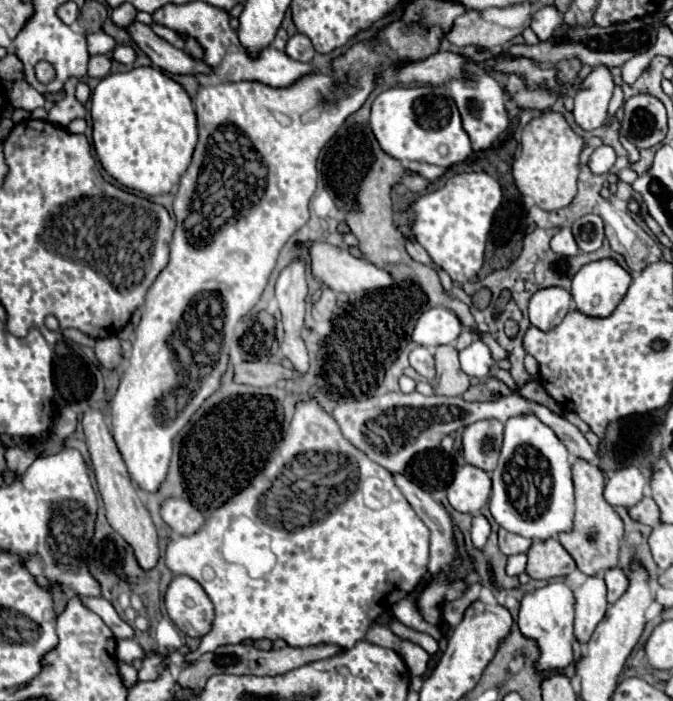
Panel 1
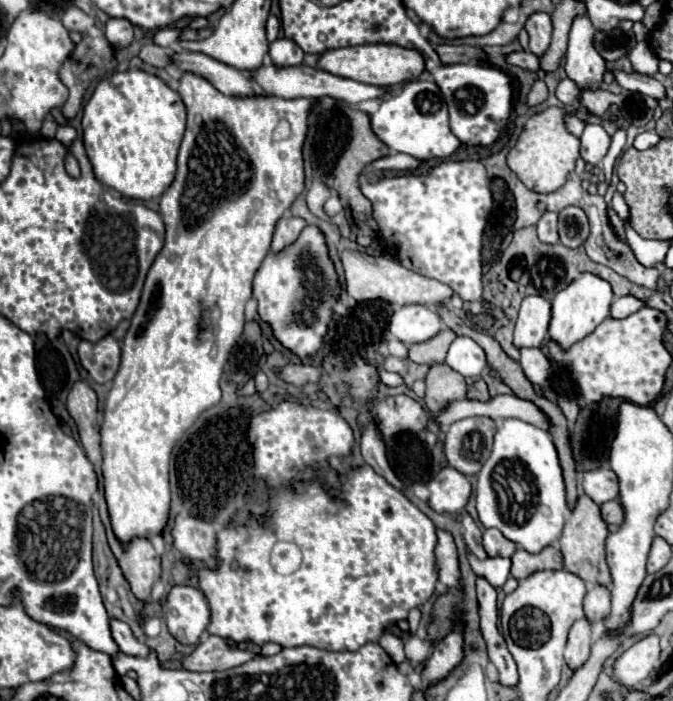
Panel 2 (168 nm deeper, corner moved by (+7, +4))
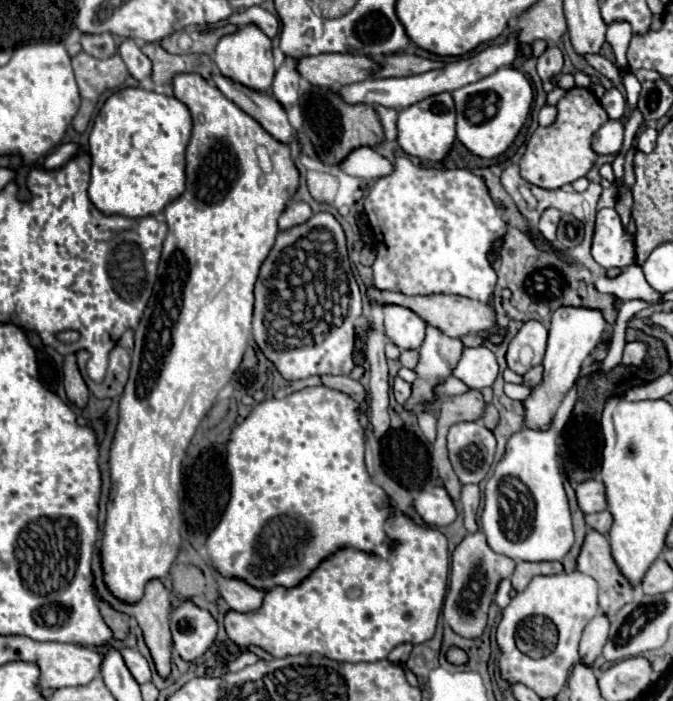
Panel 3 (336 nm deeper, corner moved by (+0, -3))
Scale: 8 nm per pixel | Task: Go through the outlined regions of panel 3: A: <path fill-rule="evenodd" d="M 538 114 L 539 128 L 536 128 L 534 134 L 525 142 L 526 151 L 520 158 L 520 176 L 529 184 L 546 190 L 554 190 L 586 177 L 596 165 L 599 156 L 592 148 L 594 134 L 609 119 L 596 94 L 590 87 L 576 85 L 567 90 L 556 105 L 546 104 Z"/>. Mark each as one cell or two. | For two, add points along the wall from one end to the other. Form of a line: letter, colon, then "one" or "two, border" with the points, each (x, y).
A: two, border (555, 105), (557, 109), (555, 118), (548, 125), (539, 126)

